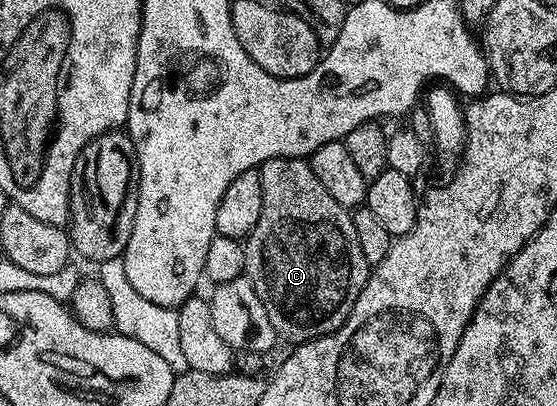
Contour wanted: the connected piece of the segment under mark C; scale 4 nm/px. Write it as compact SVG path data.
M272 156L258 171L262 178L262 214L258 214L254 230L243 241L244 275L254 286L262 306L266 306L277 337L303 342L331 336L346 322L370 275L370 265L362 254L362 246L358 246L352 212L330 198L307 159Z

